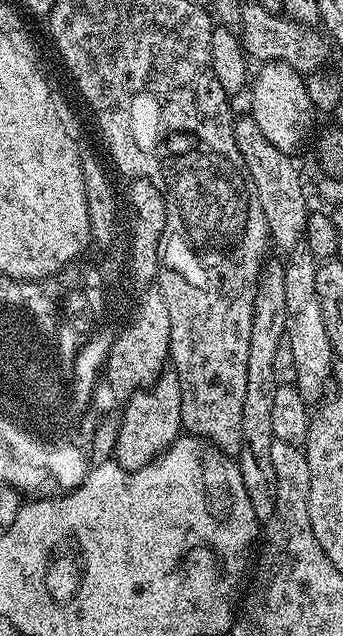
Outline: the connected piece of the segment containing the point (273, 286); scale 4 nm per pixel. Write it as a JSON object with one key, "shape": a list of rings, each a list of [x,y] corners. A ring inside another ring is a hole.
{"shape":[[[274,259],[266,262],[263,275],[259,278],[259,290],[255,300],[253,331],[249,335],[249,363],[245,371],[245,411],[241,411],[241,447],[237,454],[241,479],[253,503],[255,519],[265,523],[273,515],[277,503],[277,471],[273,471],[271,448],[275,442],[273,435],[273,395],[277,395],[280,384],[273,375],[273,358],[277,347],[287,335],[285,315],[285,283],[283,265]]]}

